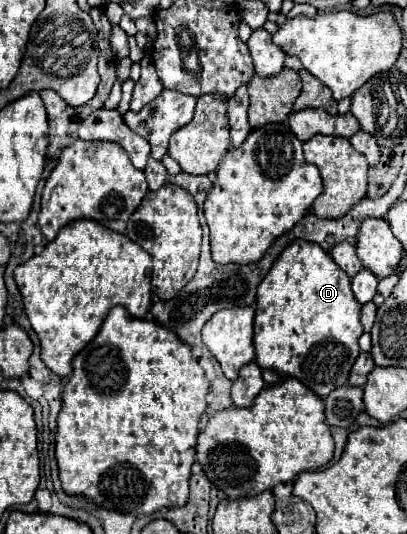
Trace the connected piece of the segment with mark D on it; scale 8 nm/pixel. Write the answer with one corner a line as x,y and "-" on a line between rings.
293,242
283,250
277,258
277,264
269,270
265,280
257,290
257,312
255,312
255,362
261,368
275,370
285,378
297,378
317,396
325,398
335,388
347,384
347,376
351,366
359,356
359,336
363,334
363,326
359,322
361,304
353,296
351,280
337,268
333,258
321,250
317,244
309,242

